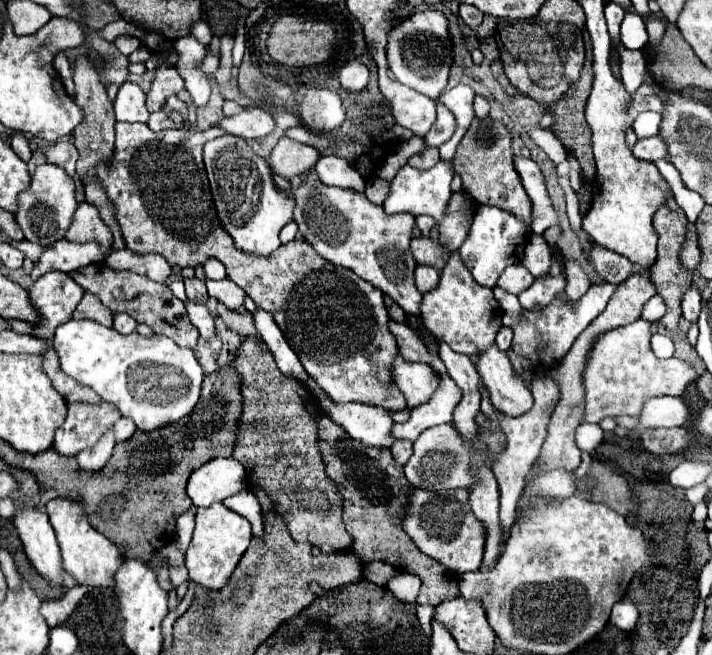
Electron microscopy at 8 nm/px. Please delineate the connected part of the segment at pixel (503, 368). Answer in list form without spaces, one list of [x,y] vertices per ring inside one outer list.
[[[496,344],[478,356],[476,368],[496,410],[508,416],[520,416],[532,408],[532,392],[514,372],[508,354],[502,352]]]

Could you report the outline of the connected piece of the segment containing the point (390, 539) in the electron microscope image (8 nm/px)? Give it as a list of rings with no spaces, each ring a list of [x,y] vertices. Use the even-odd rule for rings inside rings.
[[[328,416],[318,418],[320,428],[320,450],[326,462],[328,476],[336,482],[338,490],[344,496],[344,524],[350,536],[354,538],[352,550],[364,562],[382,560],[392,564],[400,572],[410,572],[420,576],[422,588],[418,596],[418,604],[438,606],[444,598],[458,598],[458,574],[446,570],[440,562],[422,554],[418,546],[408,538],[402,530],[404,512],[410,504],[412,492],[416,490],[404,476],[404,466],[398,464],[390,450],[384,448],[368,448],[352,442],[344,430],[340,430]]]

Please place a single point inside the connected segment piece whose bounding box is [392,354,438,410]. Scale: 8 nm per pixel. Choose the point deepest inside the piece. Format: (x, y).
(417, 381)

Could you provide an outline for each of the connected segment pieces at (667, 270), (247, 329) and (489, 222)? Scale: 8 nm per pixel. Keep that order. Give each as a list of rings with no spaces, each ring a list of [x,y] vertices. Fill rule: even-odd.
[[[662,204],[656,214],[654,214],[654,230],[658,234],[658,258],[650,270],[650,280],[652,284],[656,286],[656,294],[664,298],[664,304],[666,304],[666,314],[662,316],[660,324],[664,330],[674,330],[678,320],[680,320],[680,298],[686,290],[686,286],[692,284],[692,272],[688,272],[682,264],[680,264],[680,252],[682,252],[682,246],[684,246],[684,240],[686,240],[686,218],[682,214],[676,214],[672,212],[666,204]]]
[[[218,304],[218,316],[224,320],[224,324],[238,332],[242,338],[258,338],[258,332],[256,332],[256,326],[254,326],[254,320],[252,320],[252,314],[248,310],[240,310],[240,314],[232,314],[228,310],[224,310],[224,306]]]
[[[480,206],[458,254],[478,284],[486,288],[494,288],[504,268],[510,264],[518,264],[522,260],[526,240],[528,240],[528,232],[524,230],[524,222],[512,218],[512,214],[496,206]]]

